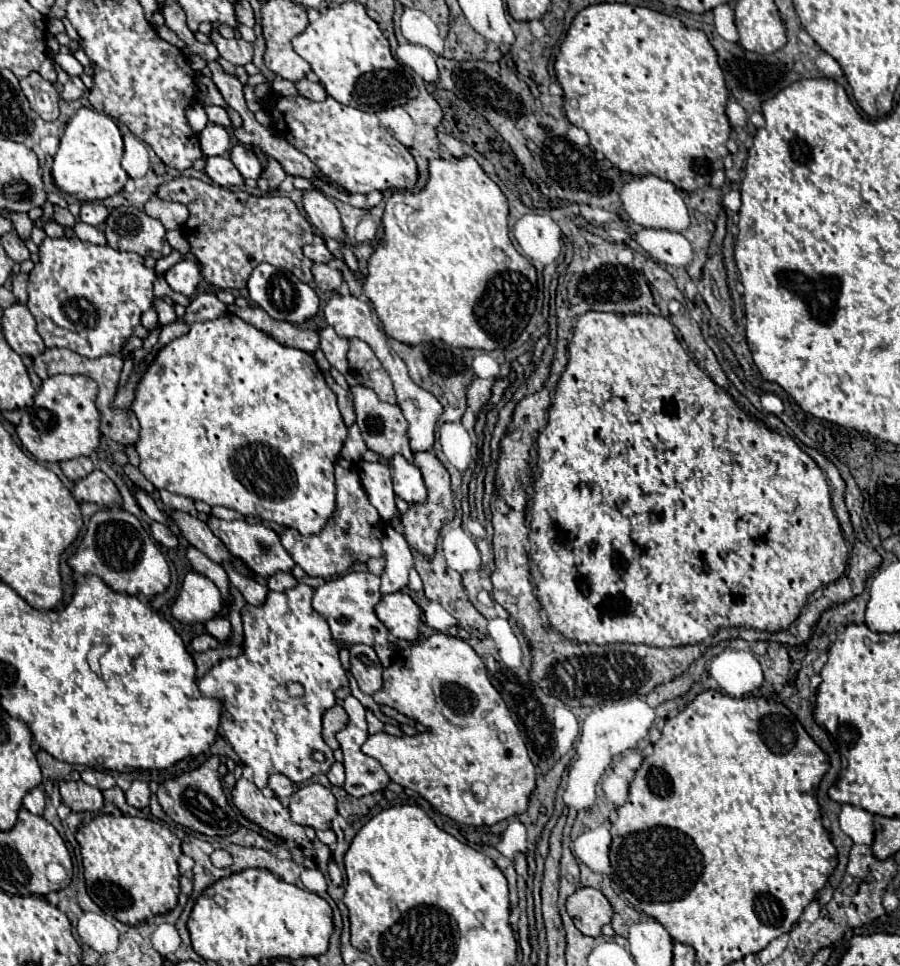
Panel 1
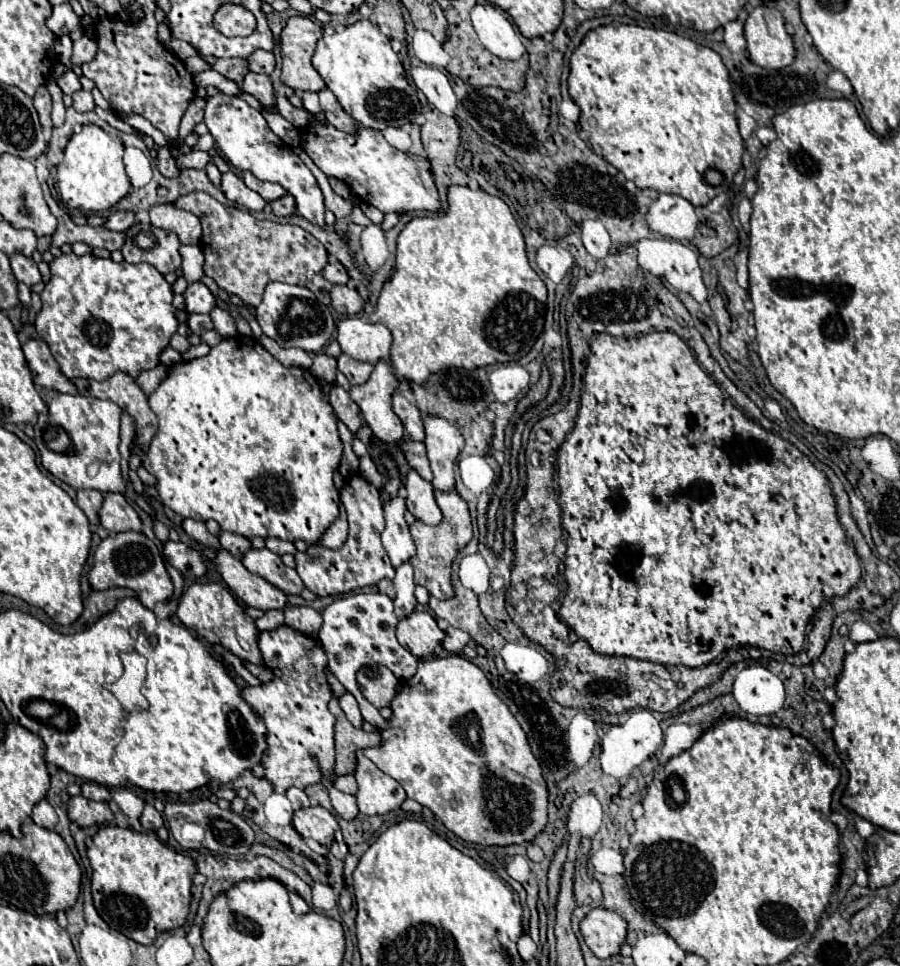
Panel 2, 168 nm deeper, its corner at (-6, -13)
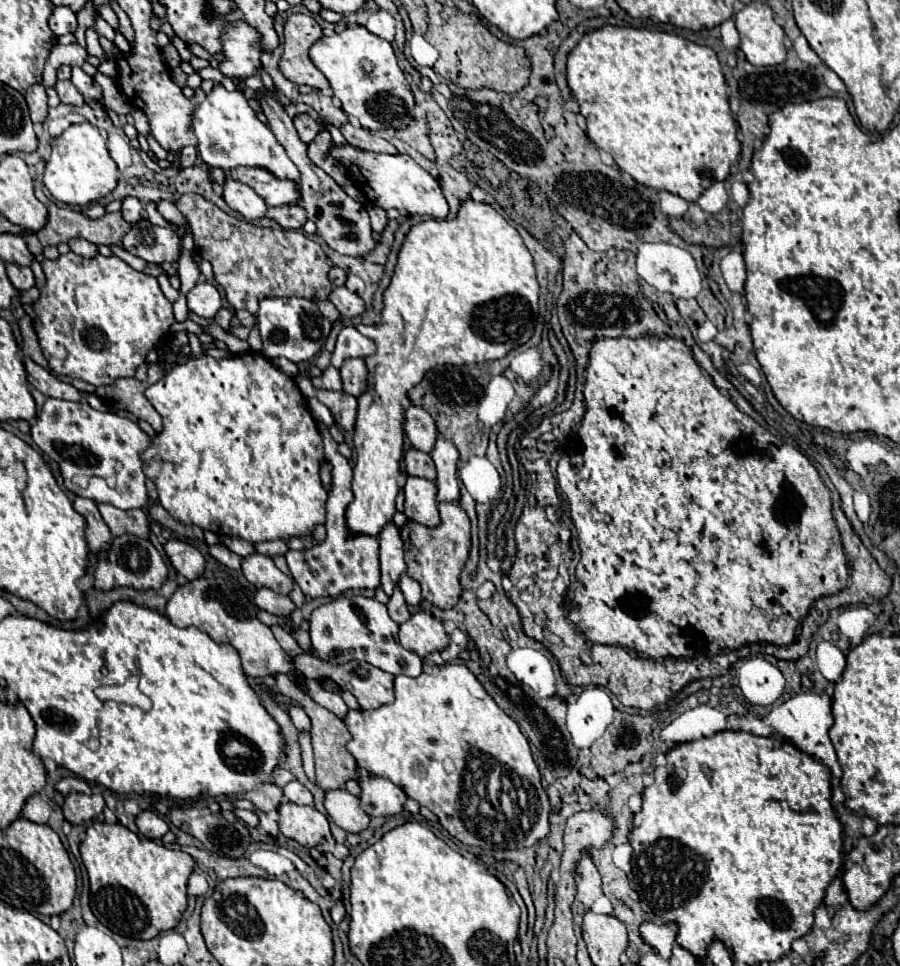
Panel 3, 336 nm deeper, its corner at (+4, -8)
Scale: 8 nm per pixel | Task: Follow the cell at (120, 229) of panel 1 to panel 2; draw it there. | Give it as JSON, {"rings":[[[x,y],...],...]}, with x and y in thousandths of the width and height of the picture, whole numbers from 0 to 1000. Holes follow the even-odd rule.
{"rings":[[[148,231],[139,239],[134,262],[141,272],[168,272],[177,283],[190,283],[201,276],[199,247],[194,241],[159,231]]]}

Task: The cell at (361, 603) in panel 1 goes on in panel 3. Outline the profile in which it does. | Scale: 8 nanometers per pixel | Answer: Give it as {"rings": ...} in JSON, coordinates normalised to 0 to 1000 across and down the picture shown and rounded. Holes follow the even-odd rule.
{"rings":[[[374,619],[368,621],[346,636],[346,665],[361,685],[388,685],[388,683],[406,683],[417,692],[423,692],[432,698],[450,698],[450,700],[466,700],[470,683],[452,675],[443,667],[443,646],[434,642],[430,627],[419,623],[417,619]]]}

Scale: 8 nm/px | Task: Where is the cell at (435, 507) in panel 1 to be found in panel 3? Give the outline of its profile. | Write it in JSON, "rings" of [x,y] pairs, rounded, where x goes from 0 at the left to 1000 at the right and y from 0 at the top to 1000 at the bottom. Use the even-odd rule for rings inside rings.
{"rings":[[[490,520],[488,530],[490,530],[490,545],[474,547],[463,540],[452,540],[446,547],[446,559],[450,567],[452,594],[468,605],[470,619],[490,631],[499,631],[510,623],[512,617],[510,594],[521,578],[523,547],[519,532],[508,520]]]}

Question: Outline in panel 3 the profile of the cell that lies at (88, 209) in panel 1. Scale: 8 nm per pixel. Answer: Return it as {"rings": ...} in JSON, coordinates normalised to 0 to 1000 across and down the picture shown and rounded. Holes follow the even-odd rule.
{"rings":[[[139,205],[137,207],[137,215],[134,215],[134,222],[141,230],[150,232],[157,228],[157,217],[159,217],[159,211],[154,205]]]}

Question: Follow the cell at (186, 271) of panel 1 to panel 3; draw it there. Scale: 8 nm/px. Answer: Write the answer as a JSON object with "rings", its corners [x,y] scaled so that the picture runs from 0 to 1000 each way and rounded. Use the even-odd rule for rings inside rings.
{"rings":[[[219,292],[219,296],[208,304],[208,317],[223,329],[237,329],[246,319],[241,298],[232,292]]]}

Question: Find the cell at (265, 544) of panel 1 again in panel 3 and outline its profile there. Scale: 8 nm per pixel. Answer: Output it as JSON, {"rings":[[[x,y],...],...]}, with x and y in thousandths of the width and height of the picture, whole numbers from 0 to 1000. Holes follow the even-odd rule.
{"rings":[[[279,573],[270,578],[270,594],[286,609],[301,609],[308,615],[321,615],[326,611],[326,602],[317,596],[299,576]]]}

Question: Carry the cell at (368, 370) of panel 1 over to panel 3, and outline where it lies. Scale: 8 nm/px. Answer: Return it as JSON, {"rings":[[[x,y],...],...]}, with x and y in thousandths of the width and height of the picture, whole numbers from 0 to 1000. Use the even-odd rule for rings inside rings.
{"rings":[[[457,420],[450,427],[450,449],[463,466],[470,466],[474,470],[481,468],[483,455],[488,453],[483,435],[466,420]]]}

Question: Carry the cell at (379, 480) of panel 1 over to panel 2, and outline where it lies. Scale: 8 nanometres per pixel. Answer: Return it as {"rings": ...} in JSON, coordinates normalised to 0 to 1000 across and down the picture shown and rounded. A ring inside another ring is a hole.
{"rings":[[[439,512],[432,517],[426,514],[426,529],[428,529],[428,548],[423,552],[423,558],[434,579],[434,585],[441,587],[443,583],[450,583],[461,575],[461,562],[450,539],[448,512]]]}

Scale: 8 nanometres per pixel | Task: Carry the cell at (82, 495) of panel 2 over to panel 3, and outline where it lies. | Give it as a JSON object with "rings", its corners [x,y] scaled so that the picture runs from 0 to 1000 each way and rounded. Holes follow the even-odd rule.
{"rings":[[[83,516],[81,524],[97,538],[97,563],[99,563],[101,573],[108,578],[112,571],[119,571],[123,567],[126,555],[123,555],[121,547],[117,545],[117,540],[108,528],[108,522],[103,518]]]}

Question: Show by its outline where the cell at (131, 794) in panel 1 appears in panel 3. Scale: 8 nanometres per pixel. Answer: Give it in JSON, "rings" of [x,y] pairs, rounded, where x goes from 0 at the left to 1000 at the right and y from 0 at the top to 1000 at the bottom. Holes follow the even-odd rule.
{"rings":[[[159,839],[152,845],[152,857],[159,865],[168,867],[168,870],[179,870],[183,865],[183,861],[188,859],[186,851],[181,847],[177,847],[172,841],[168,839]]]}

